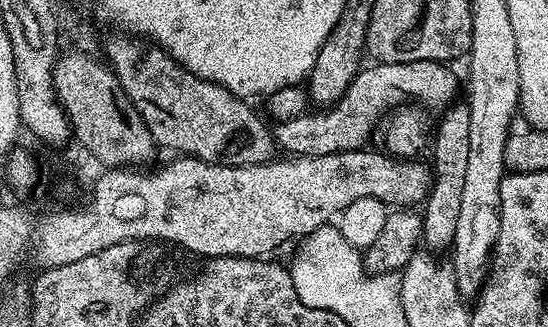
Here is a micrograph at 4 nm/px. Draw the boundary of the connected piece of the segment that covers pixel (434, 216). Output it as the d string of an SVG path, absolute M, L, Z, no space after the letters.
M455 103L442 118L438 132L434 134L432 153L433 180L431 189L426 198L423 219L423 241L427 242L429 249L434 252L447 249L457 228L459 209L462 208L463 187L466 184L467 161L470 149L470 122L471 112L467 103Z

